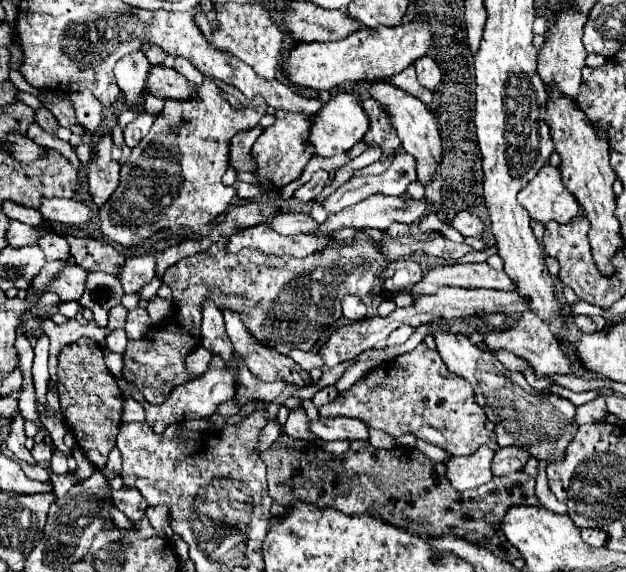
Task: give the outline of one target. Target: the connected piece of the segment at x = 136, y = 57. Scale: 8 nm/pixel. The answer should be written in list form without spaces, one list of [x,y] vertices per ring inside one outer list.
[[[143,51],[129,53],[115,65],[115,81],[117,81],[117,85],[125,97],[127,107],[139,107],[141,105],[149,67],[151,65],[149,65]]]

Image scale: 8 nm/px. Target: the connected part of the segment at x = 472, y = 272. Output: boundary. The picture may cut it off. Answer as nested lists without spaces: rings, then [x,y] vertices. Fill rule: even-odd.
[[[465,263],[465,265],[437,265],[433,267],[421,283],[417,283],[411,291],[413,297],[435,293],[439,287],[487,287],[487,289],[501,289],[501,291],[515,291],[517,283],[505,275],[505,271],[495,271],[487,263]]]

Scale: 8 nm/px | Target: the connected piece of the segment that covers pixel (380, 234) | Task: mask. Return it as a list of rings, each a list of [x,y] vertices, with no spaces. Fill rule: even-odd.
[[[363,229],[363,233],[371,235],[371,241],[379,243],[381,253],[387,257],[387,261],[413,255],[419,249],[419,241],[415,237],[389,237],[385,231],[377,231],[377,229]]]

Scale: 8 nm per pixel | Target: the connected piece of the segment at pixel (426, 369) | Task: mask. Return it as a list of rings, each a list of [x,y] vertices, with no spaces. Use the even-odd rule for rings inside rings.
[[[425,343],[367,373],[349,391],[341,393],[341,397],[323,405],[321,415],[357,417],[393,437],[413,433],[445,449],[449,455],[471,455],[481,445],[493,451],[499,449],[497,437],[485,429],[485,411],[473,401],[473,387],[449,373],[439,353]]]

